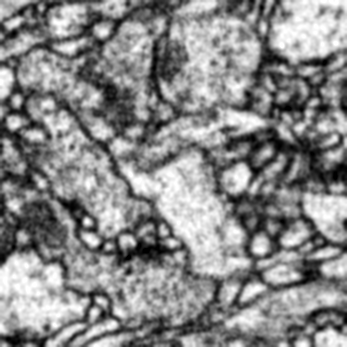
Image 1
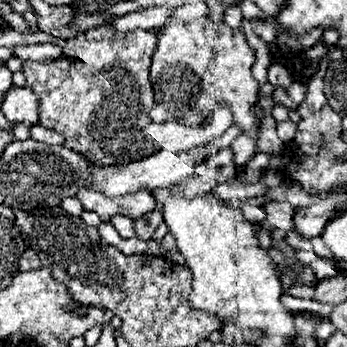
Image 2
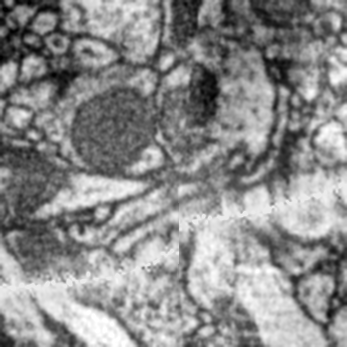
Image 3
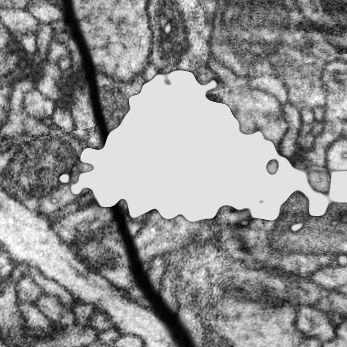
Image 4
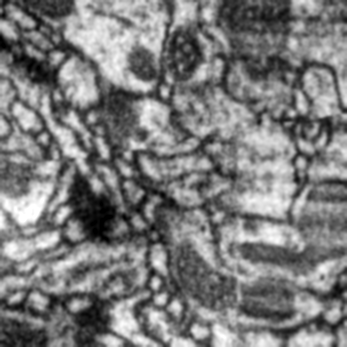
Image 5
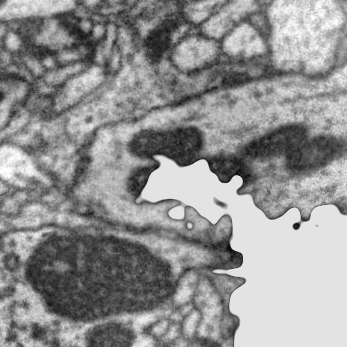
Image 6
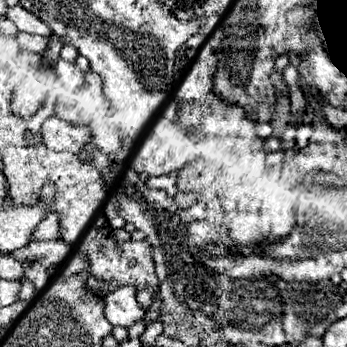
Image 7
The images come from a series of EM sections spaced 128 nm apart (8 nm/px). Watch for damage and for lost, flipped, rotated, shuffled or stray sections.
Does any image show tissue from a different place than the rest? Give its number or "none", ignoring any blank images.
6

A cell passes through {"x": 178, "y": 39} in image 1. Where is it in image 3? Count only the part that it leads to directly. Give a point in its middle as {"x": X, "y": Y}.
{"x": 211, "y": 88}

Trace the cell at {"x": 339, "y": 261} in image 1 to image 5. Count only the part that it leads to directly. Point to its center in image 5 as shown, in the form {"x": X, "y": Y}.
{"x": 310, "y": 346}

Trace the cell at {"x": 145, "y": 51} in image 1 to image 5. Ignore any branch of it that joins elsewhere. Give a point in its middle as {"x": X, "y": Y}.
{"x": 144, "y": 128}

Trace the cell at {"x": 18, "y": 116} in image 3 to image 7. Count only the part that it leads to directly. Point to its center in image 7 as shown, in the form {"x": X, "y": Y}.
{"x": 58, "y": 136}

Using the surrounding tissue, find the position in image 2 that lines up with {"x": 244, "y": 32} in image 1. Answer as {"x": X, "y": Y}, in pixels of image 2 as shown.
{"x": 233, "y": 23}

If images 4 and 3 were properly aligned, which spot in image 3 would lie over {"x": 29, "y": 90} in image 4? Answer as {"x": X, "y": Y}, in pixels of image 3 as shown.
{"x": 16, "y": 108}

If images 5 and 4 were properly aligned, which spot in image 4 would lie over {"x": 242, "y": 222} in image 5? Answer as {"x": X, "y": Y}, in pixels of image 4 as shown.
{"x": 231, "y": 224}

